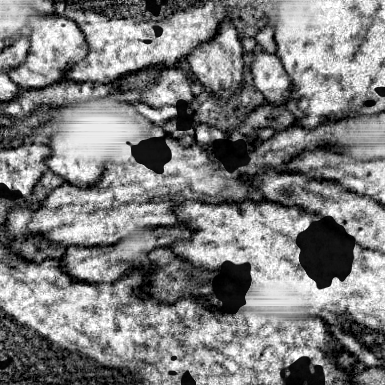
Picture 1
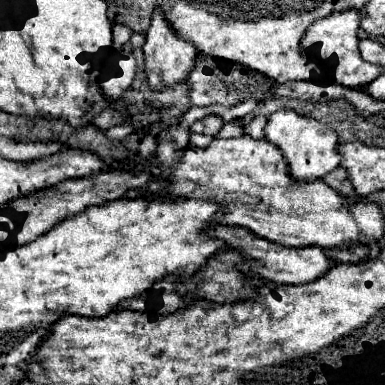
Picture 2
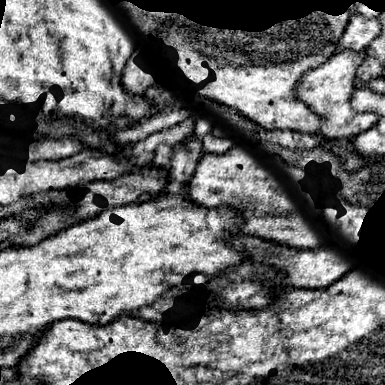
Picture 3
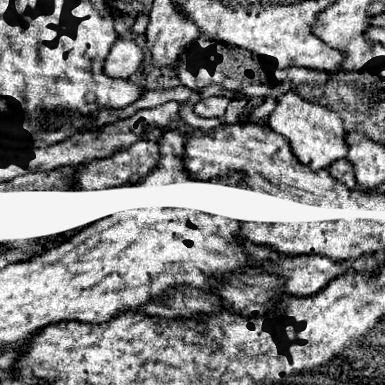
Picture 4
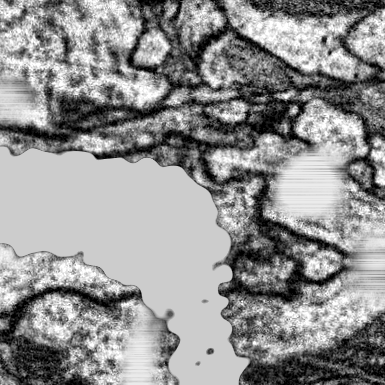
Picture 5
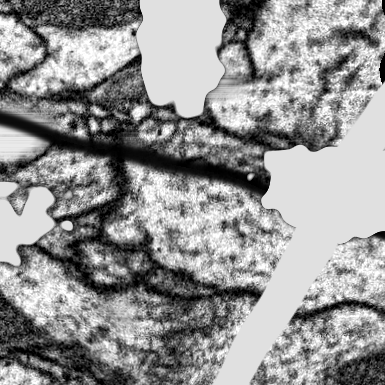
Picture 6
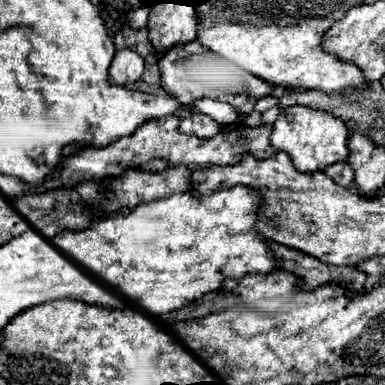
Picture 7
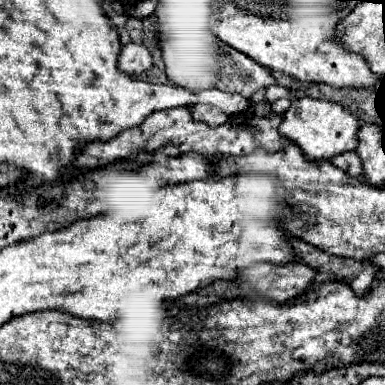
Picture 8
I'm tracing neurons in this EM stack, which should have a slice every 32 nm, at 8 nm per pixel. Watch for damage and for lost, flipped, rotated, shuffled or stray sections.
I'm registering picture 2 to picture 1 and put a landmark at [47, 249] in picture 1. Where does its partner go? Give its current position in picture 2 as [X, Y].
[337, 249]

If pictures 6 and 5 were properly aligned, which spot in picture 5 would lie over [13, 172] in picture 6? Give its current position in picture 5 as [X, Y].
[380, 196]

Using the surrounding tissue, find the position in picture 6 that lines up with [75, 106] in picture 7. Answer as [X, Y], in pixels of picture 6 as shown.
[280, 100]

